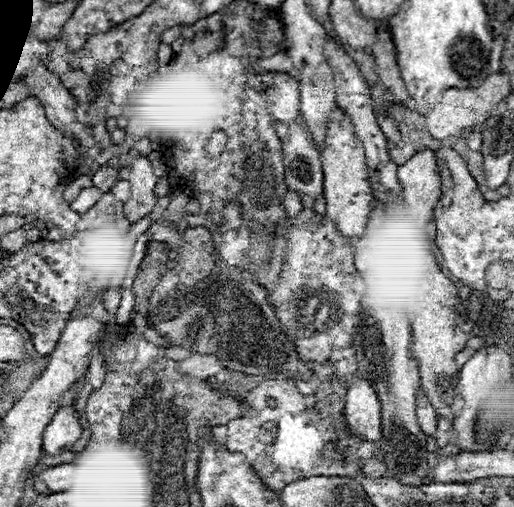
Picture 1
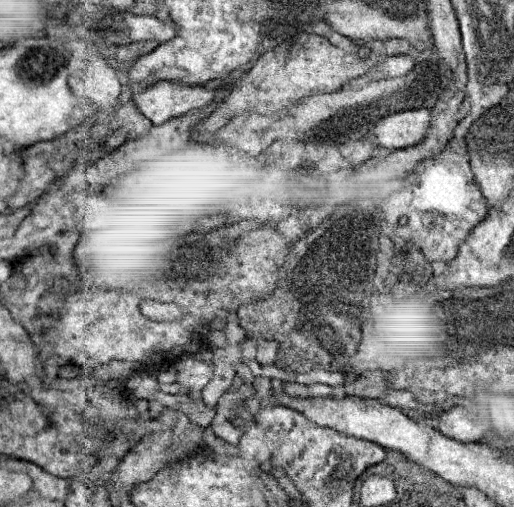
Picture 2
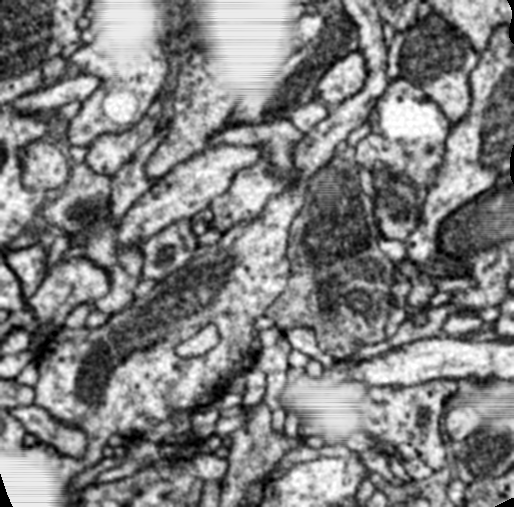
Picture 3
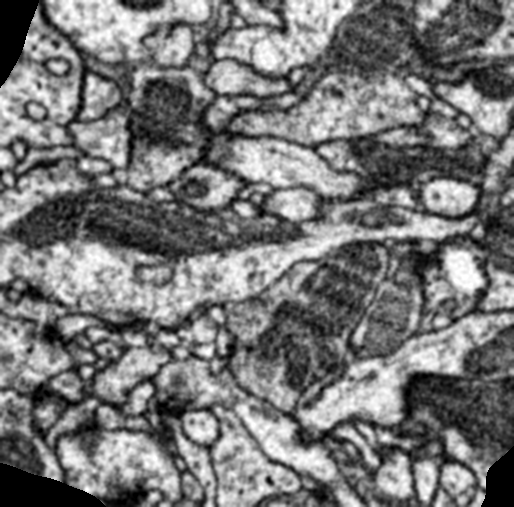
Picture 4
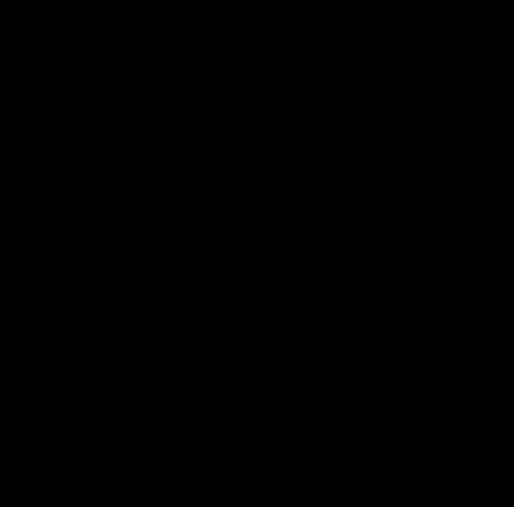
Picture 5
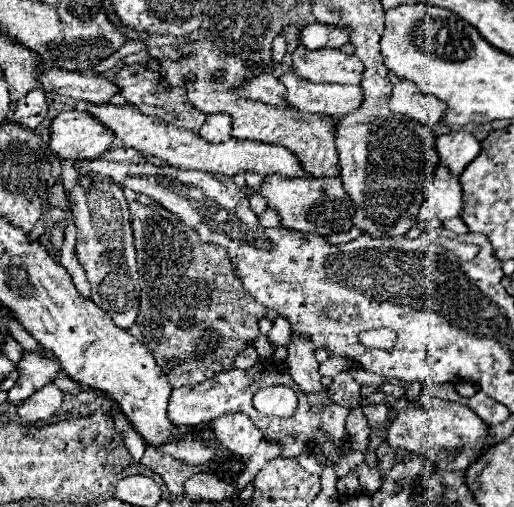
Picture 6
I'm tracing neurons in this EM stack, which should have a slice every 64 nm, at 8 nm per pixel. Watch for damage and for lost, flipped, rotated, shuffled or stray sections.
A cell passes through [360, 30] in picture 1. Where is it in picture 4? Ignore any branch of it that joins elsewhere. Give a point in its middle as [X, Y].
[100, 95]

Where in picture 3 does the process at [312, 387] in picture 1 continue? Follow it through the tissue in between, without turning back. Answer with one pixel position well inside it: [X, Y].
[357, 135]

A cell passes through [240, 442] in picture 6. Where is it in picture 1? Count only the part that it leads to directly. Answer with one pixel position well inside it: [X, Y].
[26, 171]

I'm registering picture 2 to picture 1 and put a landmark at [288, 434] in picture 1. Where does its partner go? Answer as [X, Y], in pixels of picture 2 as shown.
[432, 200]

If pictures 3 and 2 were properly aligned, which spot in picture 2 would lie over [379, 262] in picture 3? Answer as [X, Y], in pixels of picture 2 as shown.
[365, 311]

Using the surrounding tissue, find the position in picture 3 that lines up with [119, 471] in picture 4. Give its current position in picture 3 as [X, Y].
[318, 504]

